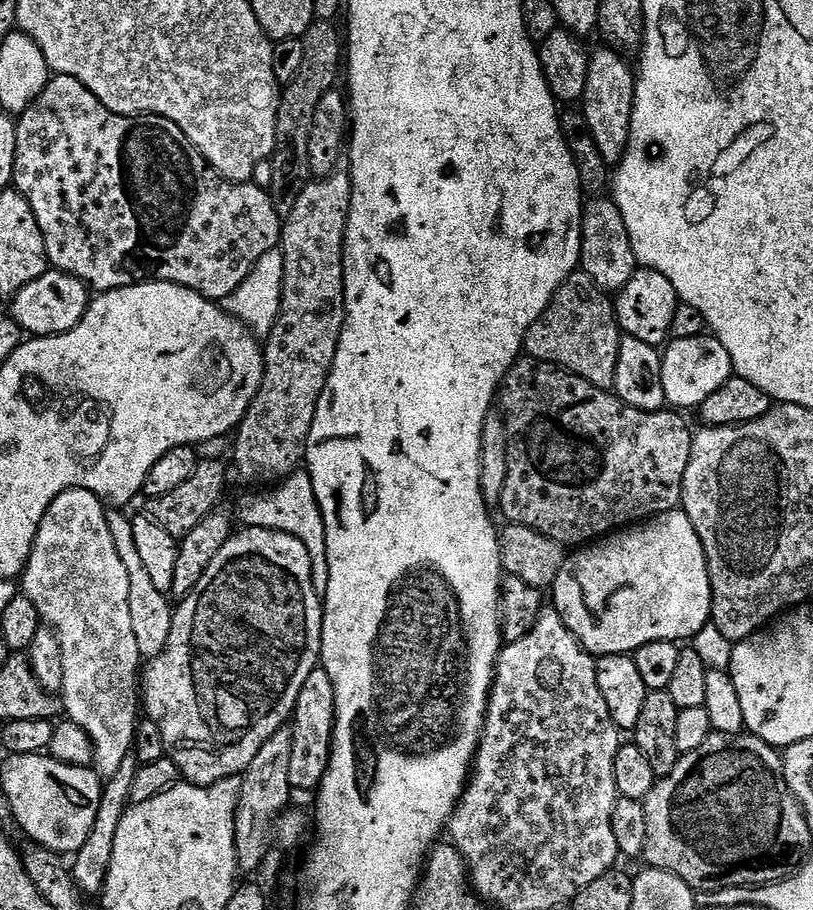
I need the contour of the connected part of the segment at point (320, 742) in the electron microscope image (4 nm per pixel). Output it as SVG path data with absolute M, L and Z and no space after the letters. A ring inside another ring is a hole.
M318 666L306 678L306 683L302 685L302 694L298 694L296 711L290 717L290 727L292 730L292 745L290 746L290 770L288 771L288 781L290 786L297 793L308 792L319 789L324 782L324 777L329 775L329 765L332 763L334 755L334 737L336 735L336 690L334 682L330 678L327 670Z

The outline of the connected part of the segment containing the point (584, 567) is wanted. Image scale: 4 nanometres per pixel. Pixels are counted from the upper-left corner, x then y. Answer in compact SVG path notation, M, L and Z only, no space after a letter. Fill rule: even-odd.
M683 510L664 512L627 530L617 530L565 559L554 585L556 604L561 618L576 636L588 640L588 648L596 648L596 658L634 654L642 646L659 640L681 642L709 627L712 618L712 587L702 542ZM656 608L660 608L660 624L656 624Z

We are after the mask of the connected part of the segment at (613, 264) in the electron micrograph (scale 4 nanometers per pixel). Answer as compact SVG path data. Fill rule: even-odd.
M589 199L585 203L579 267L603 292L609 294L620 292L622 286L626 286L626 282L630 282L630 278L636 273L638 265L630 234L626 230L622 210L618 210L615 200Z

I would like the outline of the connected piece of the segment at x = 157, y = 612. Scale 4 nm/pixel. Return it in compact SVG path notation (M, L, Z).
M112 510L107 513L110 538L114 540L114 550L118 550L118 558L122 558L122 566L126 568L126 578L130 580L130 622L134 626L134 638L138 642L138 650L141 657L151 658L158 655L170 638L174 604L162 590L158 590L158 586L154 586L146 566L142 566L138 546L134 543L132 520L120 512L123 511Z

